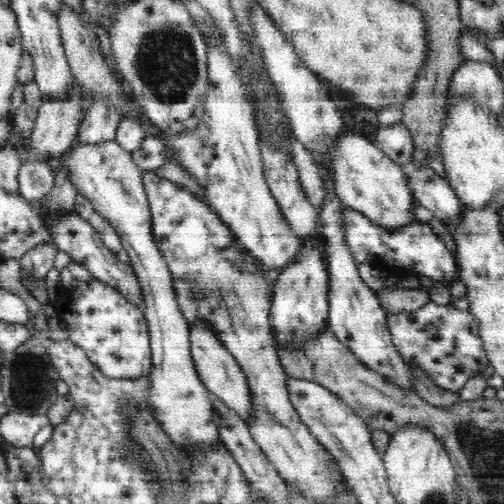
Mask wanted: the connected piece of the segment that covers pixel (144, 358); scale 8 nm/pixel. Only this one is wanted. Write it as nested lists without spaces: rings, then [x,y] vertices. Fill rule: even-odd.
[[[73,260],[61,269],[59,278],[60,290],[54,303],[54,314],[60,325],[68,330],[69,340],[84,350],[89,361],[106,378],[143,378],[149,374],[153,360],[149,327],[143,311]]]

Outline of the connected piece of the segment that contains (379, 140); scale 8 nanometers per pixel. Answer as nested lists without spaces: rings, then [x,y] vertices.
[[[397,123],[390,127],[376,126],[376,131],[374,143],[388,155],[388,158],[391,158],[396,164],[401,166],[411,163],[414,139],[408,128]]]

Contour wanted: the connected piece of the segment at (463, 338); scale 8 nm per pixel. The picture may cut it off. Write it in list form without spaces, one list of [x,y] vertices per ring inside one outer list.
[[[455,298],[448,304],[436,304],[428,302],[422,308],[414,311],[400,311],[399,313],[386,312],[387,328],[391,333],[391,339],[396,347],[399,356],[406,365],[413,364],[413,368],[419,368],[438,388],[450,390],[450,392],[458,392],[464,388],[464,384],[480,374],[489,360],[486,358],[486,351],[483,347],[481,336],[479,335],[479,326],[473,314],[467,310],[458,310],[454,307]]]

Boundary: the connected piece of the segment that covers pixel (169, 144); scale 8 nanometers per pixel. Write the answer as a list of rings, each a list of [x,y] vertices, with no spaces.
[[[216,26],[212,28],[214,40],[208,44],[207,114],[200,126],[187,136],[146,136],[140,148],[131,152],[132,160],[143,172],[153,172],[165,162],[178,159],[193,180],[196,178],[208,205],[229,226],[237,242],[267,267],[280,272],[299,253],[302,241],[291,232],[266,183],[249,90],[225,47],[224,33]]]

